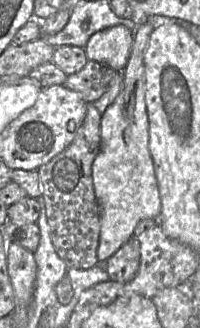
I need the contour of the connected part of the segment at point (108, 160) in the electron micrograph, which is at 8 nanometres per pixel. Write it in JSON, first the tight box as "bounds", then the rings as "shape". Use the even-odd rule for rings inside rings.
{"bounds":[92,16,176,261],"shape":[[[151,16],[149,21],[138,25],[134,31],[134,41],[129,61],[124,68],[123,87],[115,101],[102,114],[100,127],[100,149],[92,164],[92,178],[96,200],[100,212],[100,235],[97,257],[99,261],[110,258],[133,237],[134,230],[143,219],[158,221],[161,200],[154,164],[149,150],[149,123],[145,102],[144,54],[153,29],[161,23],[176,21],[163,16]]]}

